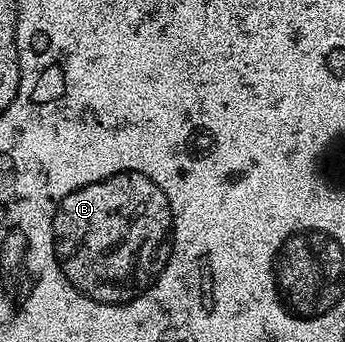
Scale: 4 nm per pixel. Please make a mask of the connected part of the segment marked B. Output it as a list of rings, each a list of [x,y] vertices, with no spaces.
[[[123,169],[117,175],[87,181],[87,185],[75,185],[51,209],[51,257],[55,257],[55,269],[59,269],[59,277],[67,281],[67,289],[75,297],[83,297],[91,305],[103,305],[103,309],[127,309],[127,305],[143,301],[163,281],[163,273],[171,269],[171,257],[175,257],[175,205],[171,205],[167,189],[143,169]]]

